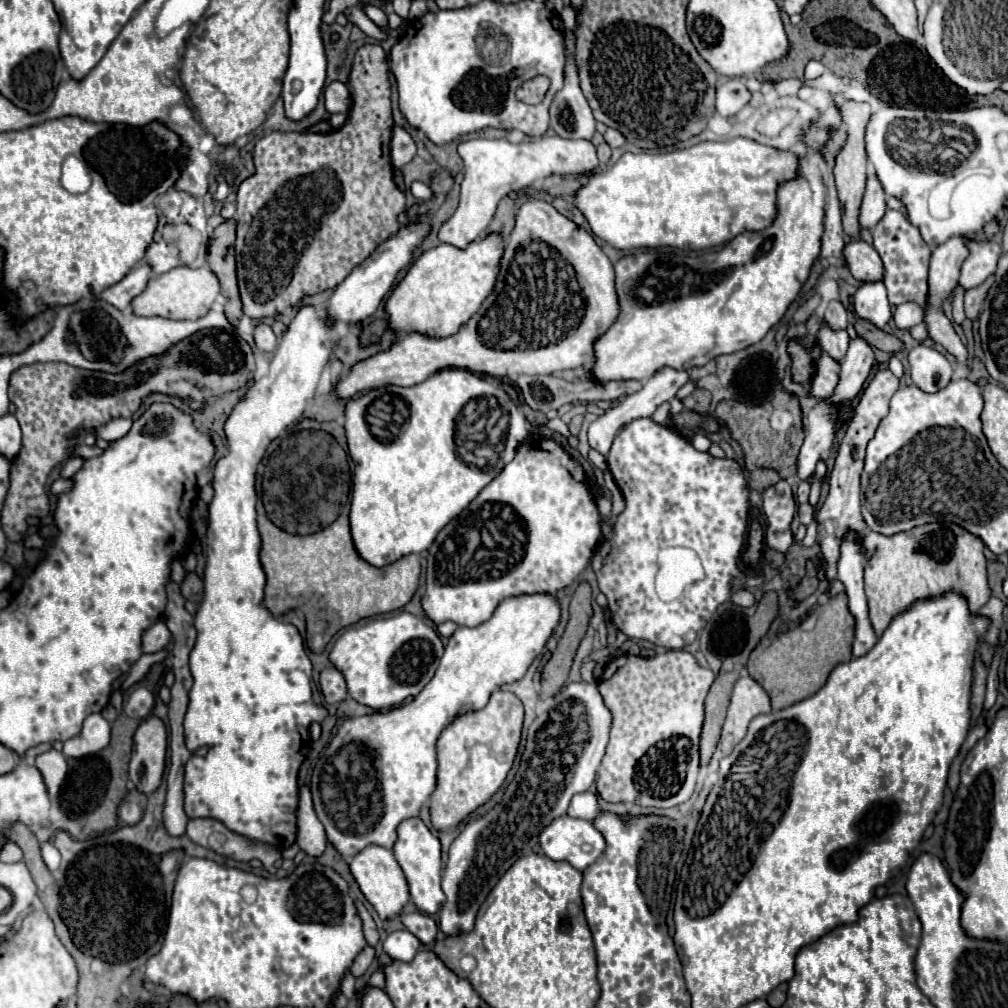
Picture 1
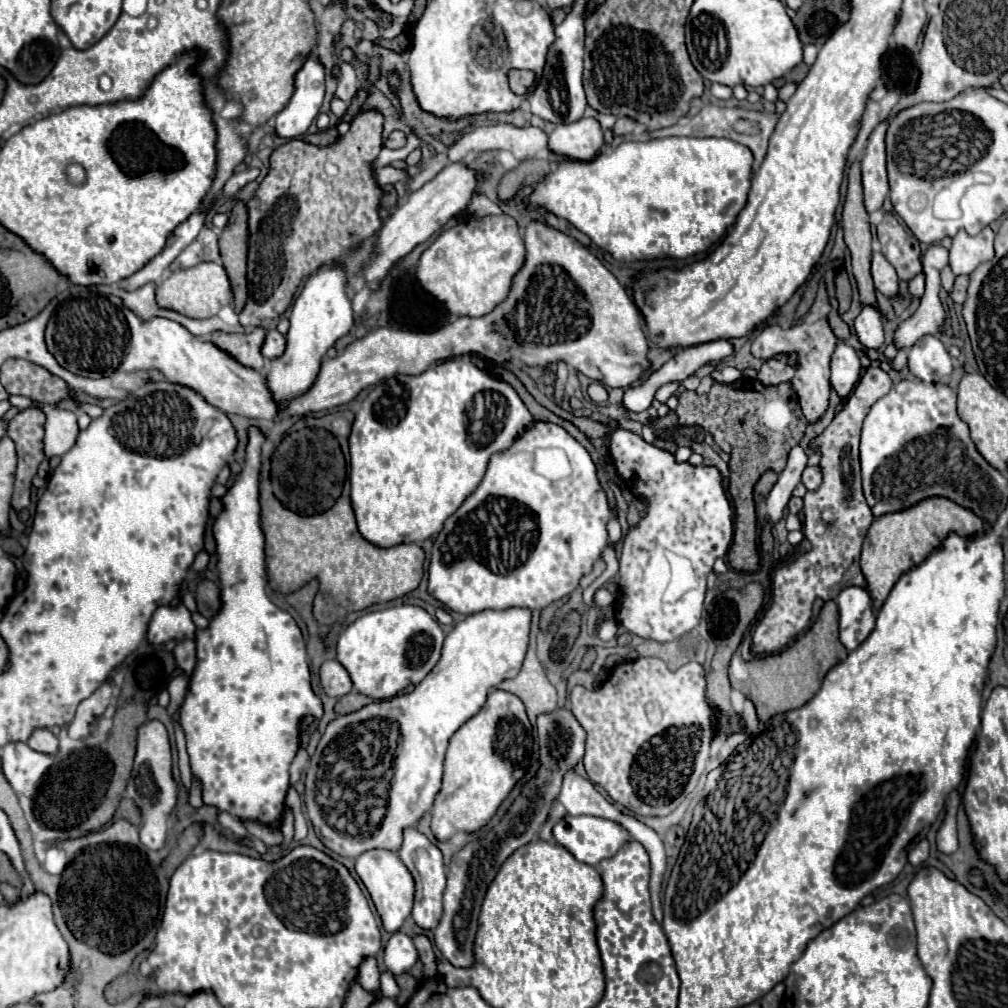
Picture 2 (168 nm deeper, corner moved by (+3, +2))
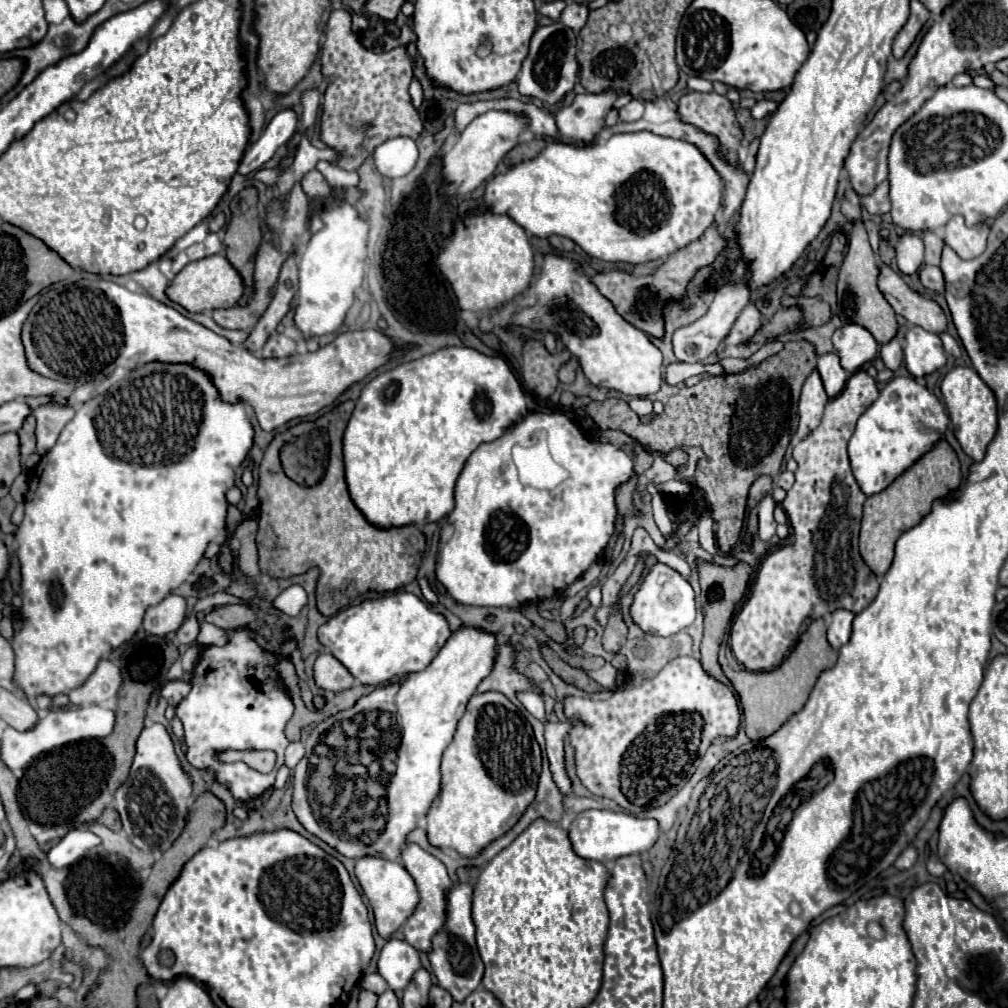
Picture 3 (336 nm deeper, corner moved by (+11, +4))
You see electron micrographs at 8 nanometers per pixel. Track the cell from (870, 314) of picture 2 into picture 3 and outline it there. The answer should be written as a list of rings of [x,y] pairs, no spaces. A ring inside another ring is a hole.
[[[847,324],[841,330],[835,330],[833,346],[835,354],[841,360],[841,366],[849,374],[871,362],[879,350],[879,344],[873,340],[873,336],[857,324]]]

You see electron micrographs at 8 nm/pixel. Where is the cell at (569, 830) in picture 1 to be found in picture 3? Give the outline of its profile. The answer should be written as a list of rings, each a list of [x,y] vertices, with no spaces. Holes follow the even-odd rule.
[[[587,810],[581,812],[579,818],[571,824],[569,836],[573,848],[579,856],[597,862],[613,862],[621,856],[629,854],[645,854],[659,838],[659,824],[653,818],[637,818],[625,812],[611,812],[611,810]]]

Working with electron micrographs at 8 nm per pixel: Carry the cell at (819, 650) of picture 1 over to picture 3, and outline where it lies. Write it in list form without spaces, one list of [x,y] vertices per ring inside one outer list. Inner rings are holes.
[[[819,618],[811,622],[811,626],[805,630],[797,646],[791,650],[791,654],[787,656],[787,660],[783,660],[779,668],[769,672],[749,672],[749,670],[735,672],[729,666],[723,666],[725,676],[731,680],[735,692],[739,694],[747,736],[753,742],[759,742],[765,736],[771,736],[773,732],[777,732],[777,728],[781,728],[781,724],[785,724],[789,716],[797,714],[805,706],[819,674],[831,668],[835,662],[837,662],[837,650],[829,646],[825,622]]]

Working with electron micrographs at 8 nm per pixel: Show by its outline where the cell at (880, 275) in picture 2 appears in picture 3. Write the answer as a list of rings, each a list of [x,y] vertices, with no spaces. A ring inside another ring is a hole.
[[[881,264],[879,290],[883,292],[887,302],[893,306],[893,310],[905,316],[911,324],[921,326],[935,334],[943,334],[947,330],[947,318],[941,306],[935,300],[913,292],[903,282],[903,278],[885,264]]]

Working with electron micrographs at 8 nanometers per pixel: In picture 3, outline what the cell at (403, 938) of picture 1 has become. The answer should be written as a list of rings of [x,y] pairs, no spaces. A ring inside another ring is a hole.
[[[391,938],[379,954],[377,968],[391,990],[405,990],[413,980],[413,974],[423,968],[423,964],[419,952],[411,944]]]

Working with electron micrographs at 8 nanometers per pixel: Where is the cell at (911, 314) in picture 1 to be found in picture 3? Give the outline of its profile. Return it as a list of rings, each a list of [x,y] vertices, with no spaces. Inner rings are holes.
[[[905,232],[893,240],[895,260],[903,274],[913,274],[923,264],[923,240],[919,234]]]

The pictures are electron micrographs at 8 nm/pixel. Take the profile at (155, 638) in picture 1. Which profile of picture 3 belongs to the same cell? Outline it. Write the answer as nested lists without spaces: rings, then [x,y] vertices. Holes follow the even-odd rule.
[[[169,594],[159,604],[147,608],[143,628],[155,636],[167,636],[179,630],[183,620],[185,620],[185,598]]]

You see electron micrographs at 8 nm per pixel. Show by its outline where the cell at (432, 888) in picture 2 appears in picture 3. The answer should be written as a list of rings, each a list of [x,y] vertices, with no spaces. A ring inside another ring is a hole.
[[[407,844],[403,848],[401,856],[403,856],[405,870],[413,876],[413,880],[417,884],[417,890],[419,890],[419,896],[421,896],[413,916],[403,926],[405,942],[411,944],[413,948],[421,950],[421,952],[431,952],[431,938],[437,932],[441,932],[441,928],[445,926],[445,920],[447,920],[447,890],[451,890],[453,882],[447,874],[447,868],[443,866],[443,862],[437,860],[435,856],[431,856],[429,852],[425,852],[421,846]]]

